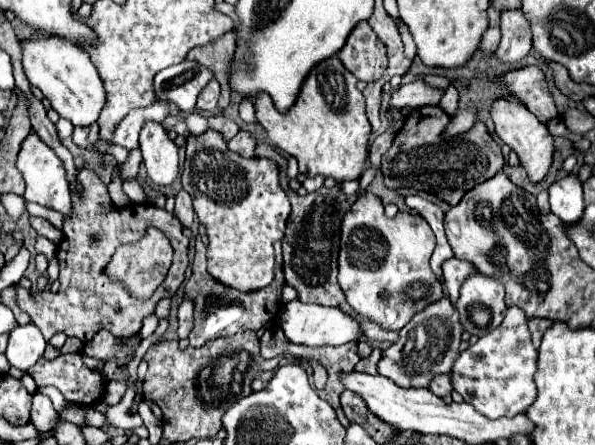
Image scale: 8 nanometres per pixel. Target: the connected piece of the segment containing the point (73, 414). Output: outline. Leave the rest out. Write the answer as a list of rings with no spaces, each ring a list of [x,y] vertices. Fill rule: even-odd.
[[[69,405],[69,407],[65,407],[59,415],[61,415],[63,419],[67,419],[67,421],[79,425],[79,427],[83,427],[83,419],[85,419],[85,409],[83,409],[83,407],[73,407],[73,405]]]

